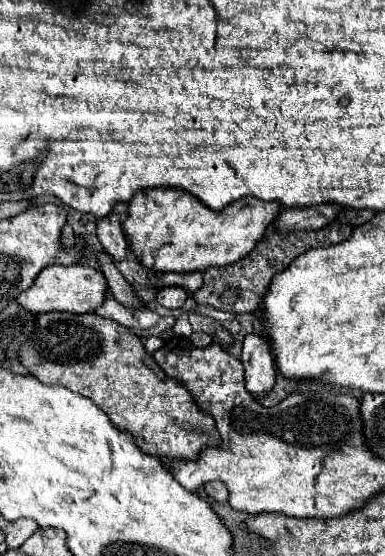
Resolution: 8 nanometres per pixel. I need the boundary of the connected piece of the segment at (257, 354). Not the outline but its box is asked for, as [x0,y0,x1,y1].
[241,334,275,396]

